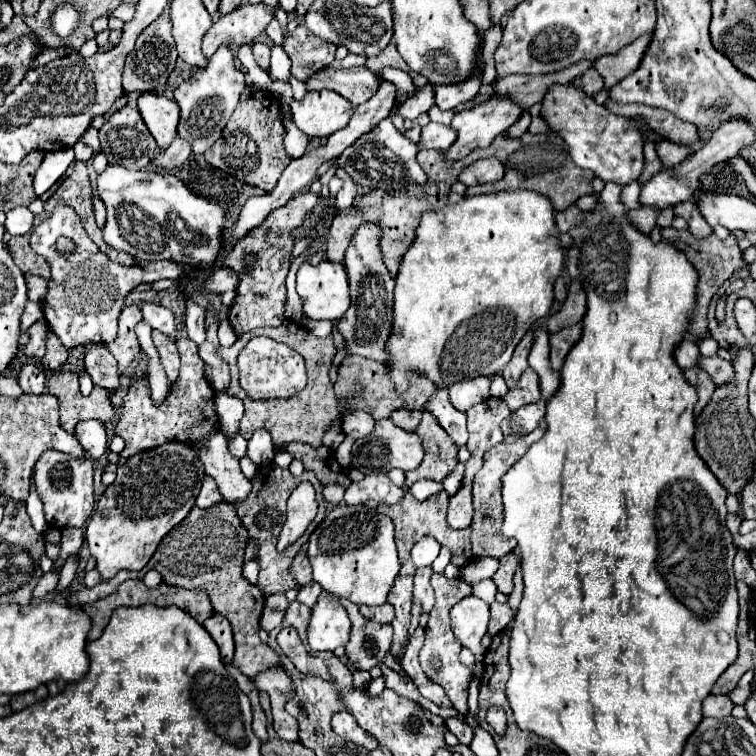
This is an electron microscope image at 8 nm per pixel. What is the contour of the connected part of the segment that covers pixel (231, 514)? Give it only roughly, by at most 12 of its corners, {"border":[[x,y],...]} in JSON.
{"border":[[193,506],[145,570],[203,588],[253,678],[279,656],[259,640],[265,594],[243,578],[235,506]]}

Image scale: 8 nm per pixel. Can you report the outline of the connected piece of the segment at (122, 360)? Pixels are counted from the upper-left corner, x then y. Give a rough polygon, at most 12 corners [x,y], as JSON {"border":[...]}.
{"border":[[123,308],[119,332],[113,342],[102,344],[127,370],[141,356],[135,326],[141,310]]}

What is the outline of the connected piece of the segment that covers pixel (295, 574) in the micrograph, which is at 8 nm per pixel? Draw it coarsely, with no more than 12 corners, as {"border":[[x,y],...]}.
{"border":[[305,550],[291,560],[291,578],[297,586],[313,582]]}

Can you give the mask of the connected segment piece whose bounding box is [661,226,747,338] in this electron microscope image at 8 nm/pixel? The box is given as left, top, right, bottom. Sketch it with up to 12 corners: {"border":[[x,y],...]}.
{"border":[[663,228],[699,270],[697,310],[689,332],[709,334],[709,300],[733,272],[747,266],[735,236],[699,240]]}

